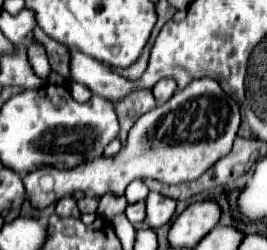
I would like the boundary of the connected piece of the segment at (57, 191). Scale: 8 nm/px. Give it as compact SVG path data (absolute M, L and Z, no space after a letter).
M203 77L179 89L167 103L145 113L129 131L127 145L115 157L99 157L75 169L41 167L23 175L27 197L33 207L47 207L53 201L75 193L113 193L123 195L133 179L157 179L167 185L179 185L199 179L213 163L225 157L237 137L241 117L239 105L219 87L215 79Z

